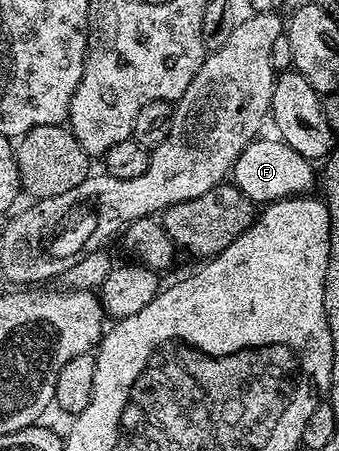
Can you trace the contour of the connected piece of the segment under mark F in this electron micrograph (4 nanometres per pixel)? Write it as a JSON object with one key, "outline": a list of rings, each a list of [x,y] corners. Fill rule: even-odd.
{"outline":[[[257,139],[238,155],[238,159],[232,164],[230,174],[231,184],[235,185],[242,195],[246,195],[253,203],[271,203],[281,201],[283,197],[298,197],[309,192],[312,184],[317,184],[318,173],[314,170],[313,162],[306,160],[294,147],[290,147],[284,141],[271,139],[263,141]]]}

